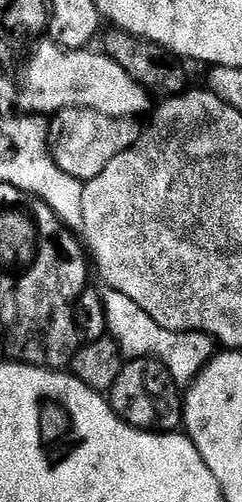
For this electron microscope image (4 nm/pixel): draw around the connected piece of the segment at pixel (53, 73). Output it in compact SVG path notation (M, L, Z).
M51 40L37 41L34 49L36 51L33 52L32 59L25 64L24 71L16 78L16 106L20 109L17 111L28 116L55 116L59 110L66 108L86 108L102 112L102 116L134 119L139 119L140 114L149 113L150 91L137 80L132 79L130 74L121 65L116 64L108 54L103 52L95 54L92 48L67 50Z

